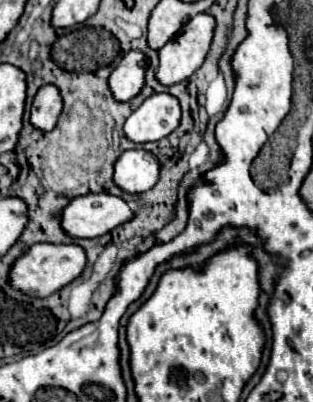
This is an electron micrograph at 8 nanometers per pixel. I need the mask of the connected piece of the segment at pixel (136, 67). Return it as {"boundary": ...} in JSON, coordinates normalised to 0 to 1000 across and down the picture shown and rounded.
{"boundary":[[[441,127],[403,132],[345,197],[364,246],[415,251],[428,236],[441,236],[460,211],[460,177],[466,177],[466,142]]]}

